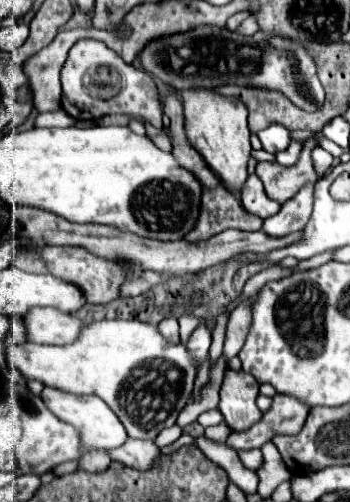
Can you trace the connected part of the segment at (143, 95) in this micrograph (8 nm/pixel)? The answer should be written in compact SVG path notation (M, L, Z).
M94 39L76 41L68 53L62 67L62 109L78 121L92 121L110 113L140 115L158 129L162 121L162 101L152 77L124 63L112 49Z

